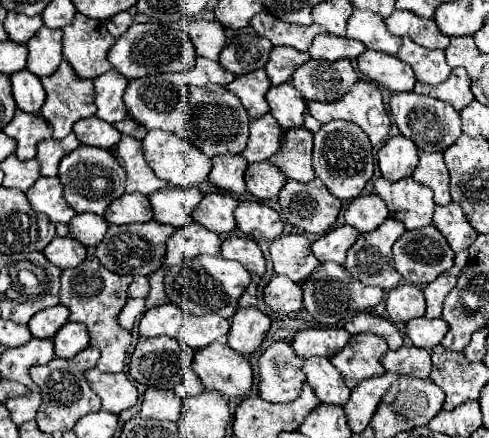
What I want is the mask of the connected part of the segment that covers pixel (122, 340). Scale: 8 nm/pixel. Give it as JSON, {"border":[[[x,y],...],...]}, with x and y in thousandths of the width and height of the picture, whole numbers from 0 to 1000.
{"border":[[[176,591],[168,605],[127,619],[123,692],[143,705],[143,733],[176,737],[184,756],[184,783],[200,792],[209,806],[209,815],[196,829],[196,842],[204,847],[245,852],[254,842],[254,815],[266,788],[266,760],[254,747],[245,751],[241,719],[258,696],[266,646],[270,628],[237,628],[221,619],[200,591]]]}

